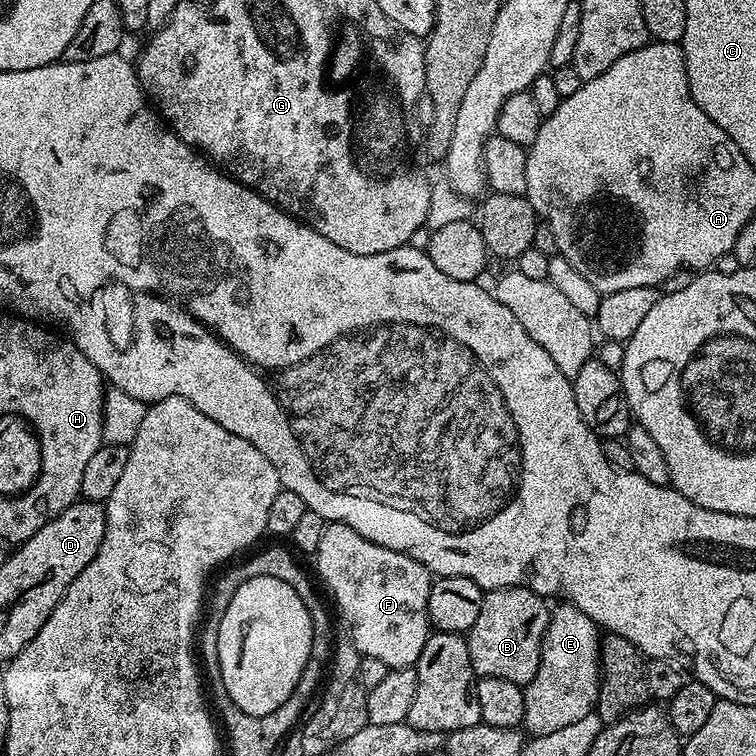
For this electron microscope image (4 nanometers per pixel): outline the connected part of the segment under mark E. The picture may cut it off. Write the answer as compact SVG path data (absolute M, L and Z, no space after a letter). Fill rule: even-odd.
M560 602L549 611L546 634L542 638L542 650L538 662L538 674L524 690L525 729L532 731L533 737L554 734L566 726L586 718L594 710L600 689L600 641L601 629L567 602Z

